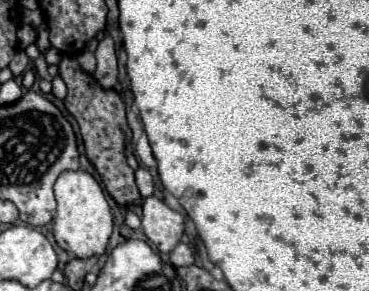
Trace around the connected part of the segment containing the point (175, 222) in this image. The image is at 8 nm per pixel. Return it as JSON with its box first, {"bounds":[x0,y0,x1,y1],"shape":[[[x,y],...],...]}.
{"bounds":[143,196,183,254],"shape":[[[149,196],[143,200],[143,232],[157,246],[159,252],[169,254],[183,236],[183,216],[179,212],[173,212],[163,200]]]}

